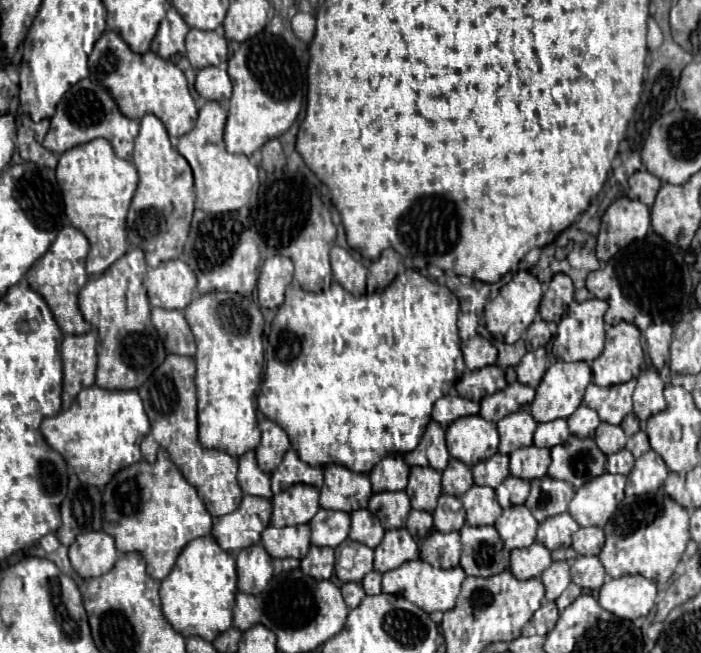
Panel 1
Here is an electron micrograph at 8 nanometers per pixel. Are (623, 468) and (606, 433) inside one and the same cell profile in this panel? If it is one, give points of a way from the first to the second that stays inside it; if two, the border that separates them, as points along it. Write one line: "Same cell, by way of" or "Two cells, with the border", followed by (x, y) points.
Two cells, with the border (605, 457), (608, 455), (612, 455), (614, 453), (618, 453), (618, 451), (621, 451), (626, 447)

